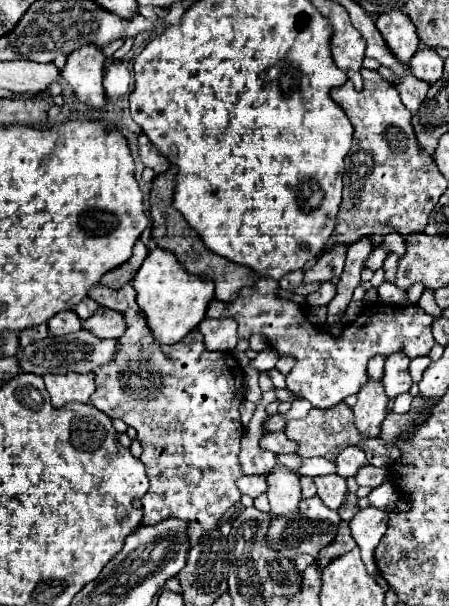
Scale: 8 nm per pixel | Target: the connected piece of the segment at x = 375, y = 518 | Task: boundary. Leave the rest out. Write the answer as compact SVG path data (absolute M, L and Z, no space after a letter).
M366 507L360 509L356 513L356 517L350 521L350 533L354 537L354 541L358 543L360 551L362 551L362 561L366 565L367 572L377 581L377 583L385 590L388 589L386 580L379 575L376 563L372 559L372 553L376 549L376 545L380 543L384 531L388 525L388 511L382 509L374 509L374 507Z

